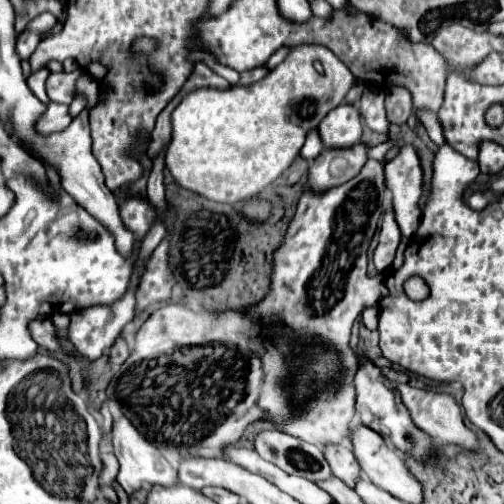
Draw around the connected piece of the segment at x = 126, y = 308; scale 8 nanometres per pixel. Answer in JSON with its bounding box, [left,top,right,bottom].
[67,291,135,361]

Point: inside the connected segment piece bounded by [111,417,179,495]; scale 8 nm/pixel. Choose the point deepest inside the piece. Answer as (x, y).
(141, 462)

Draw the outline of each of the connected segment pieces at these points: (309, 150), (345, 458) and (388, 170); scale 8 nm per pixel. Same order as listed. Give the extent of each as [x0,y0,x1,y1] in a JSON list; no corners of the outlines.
[[301,131,323,161],[325,439,359,487],[385,145,423,239]]

